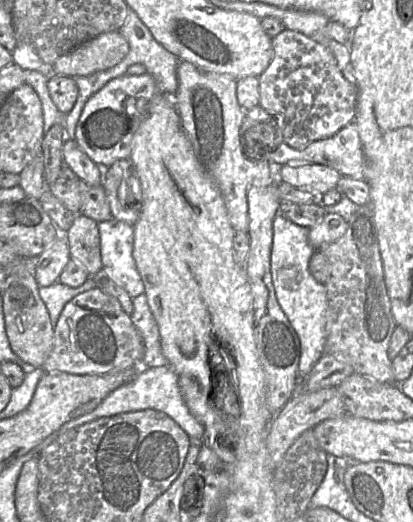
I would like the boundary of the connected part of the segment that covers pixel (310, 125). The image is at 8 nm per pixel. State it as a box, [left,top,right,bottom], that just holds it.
[258,28,358,149]

